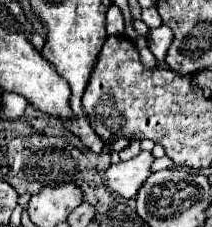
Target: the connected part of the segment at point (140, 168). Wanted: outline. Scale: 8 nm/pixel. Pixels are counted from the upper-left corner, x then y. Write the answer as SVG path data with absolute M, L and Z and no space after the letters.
M142 151L134 159L126 163L112 165L106 171L106 185L120 197L132 199L136 197L140 185L150 177L150 165L154 163L152 153Z

